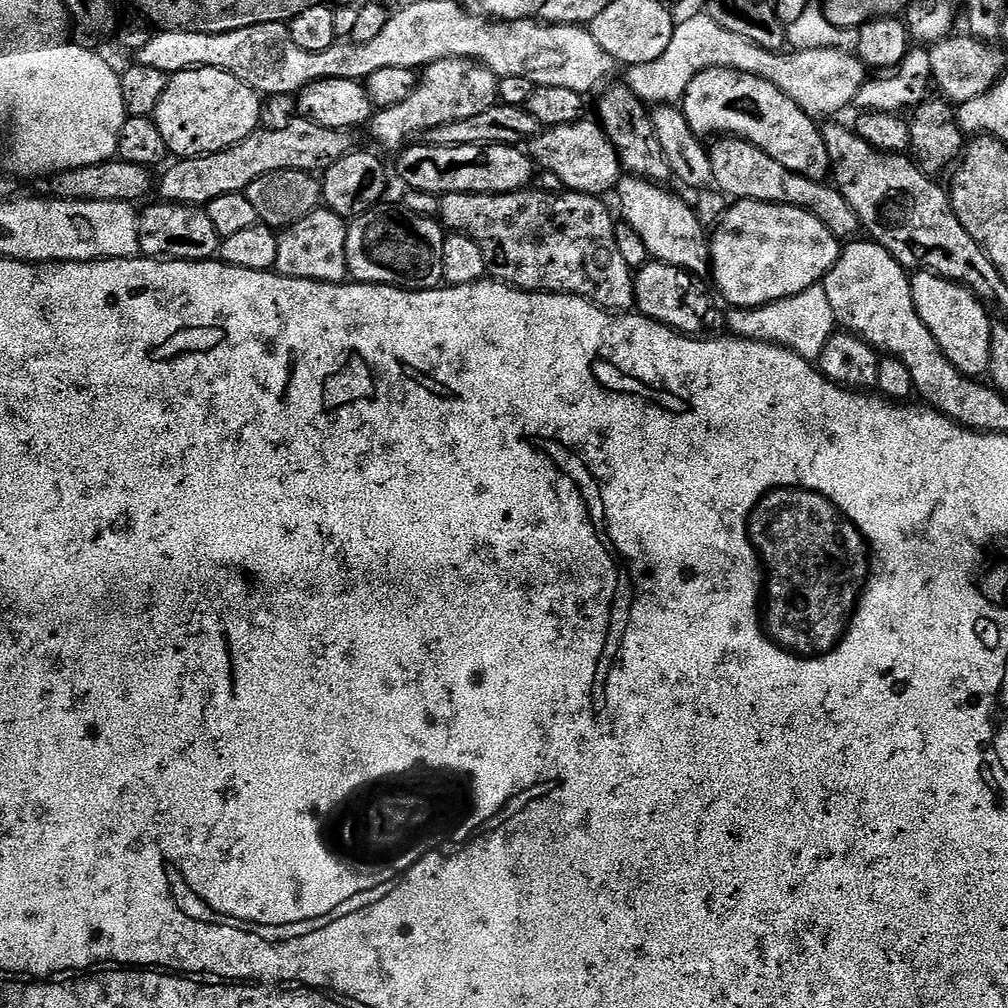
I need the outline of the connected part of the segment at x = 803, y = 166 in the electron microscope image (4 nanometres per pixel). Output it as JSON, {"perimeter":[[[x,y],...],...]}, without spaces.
{"perimeter":[[[734,68],[702,70],[692,79],[690,86],[686,86],[682,111],[696,136],[738,136],[782,162],[786,170],[794,170],[811,180],[829,179],[828,151],[817,121],[804,113],[789,96],[782,94],[778,86],[762,78]]]}

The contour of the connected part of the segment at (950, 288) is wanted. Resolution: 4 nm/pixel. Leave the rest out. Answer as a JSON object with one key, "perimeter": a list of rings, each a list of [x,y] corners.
{"perimeter":[[[920,270],[915,275],[910,280],[910,291],[918,318],[922,318],[926,330],[930,330],[946,359],[962,375],[983,377],[990,366],[990,342],[994,323],[993,317],[988,317],[989,309],[984,301],[979,300],[965,284],[947,280],[937,272]]]}

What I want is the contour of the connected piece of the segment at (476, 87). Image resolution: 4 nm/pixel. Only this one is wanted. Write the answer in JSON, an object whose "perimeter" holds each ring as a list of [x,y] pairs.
{"perimeter":[[[447,56],[423,69],[416,89],[406,102],[379,109],[370,121],[370,128],[376,131],[376,140],[382,147],[400,150],[438,126],[446,126],[462,118],[474,118],[474,114],[490,110],[498,103],[499,95],[500,81],[485,64]]]}

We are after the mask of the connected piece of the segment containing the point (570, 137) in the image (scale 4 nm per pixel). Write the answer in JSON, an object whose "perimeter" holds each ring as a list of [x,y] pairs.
{"perimeter":[[[585,118],[564,126],[544,128],[526,145],[528,156],[537,169],[549,172],[561,180],[565,189],[585,192],[588,196],[603,197],[620,183],[622,165],[610,138],[595,119]]]}

